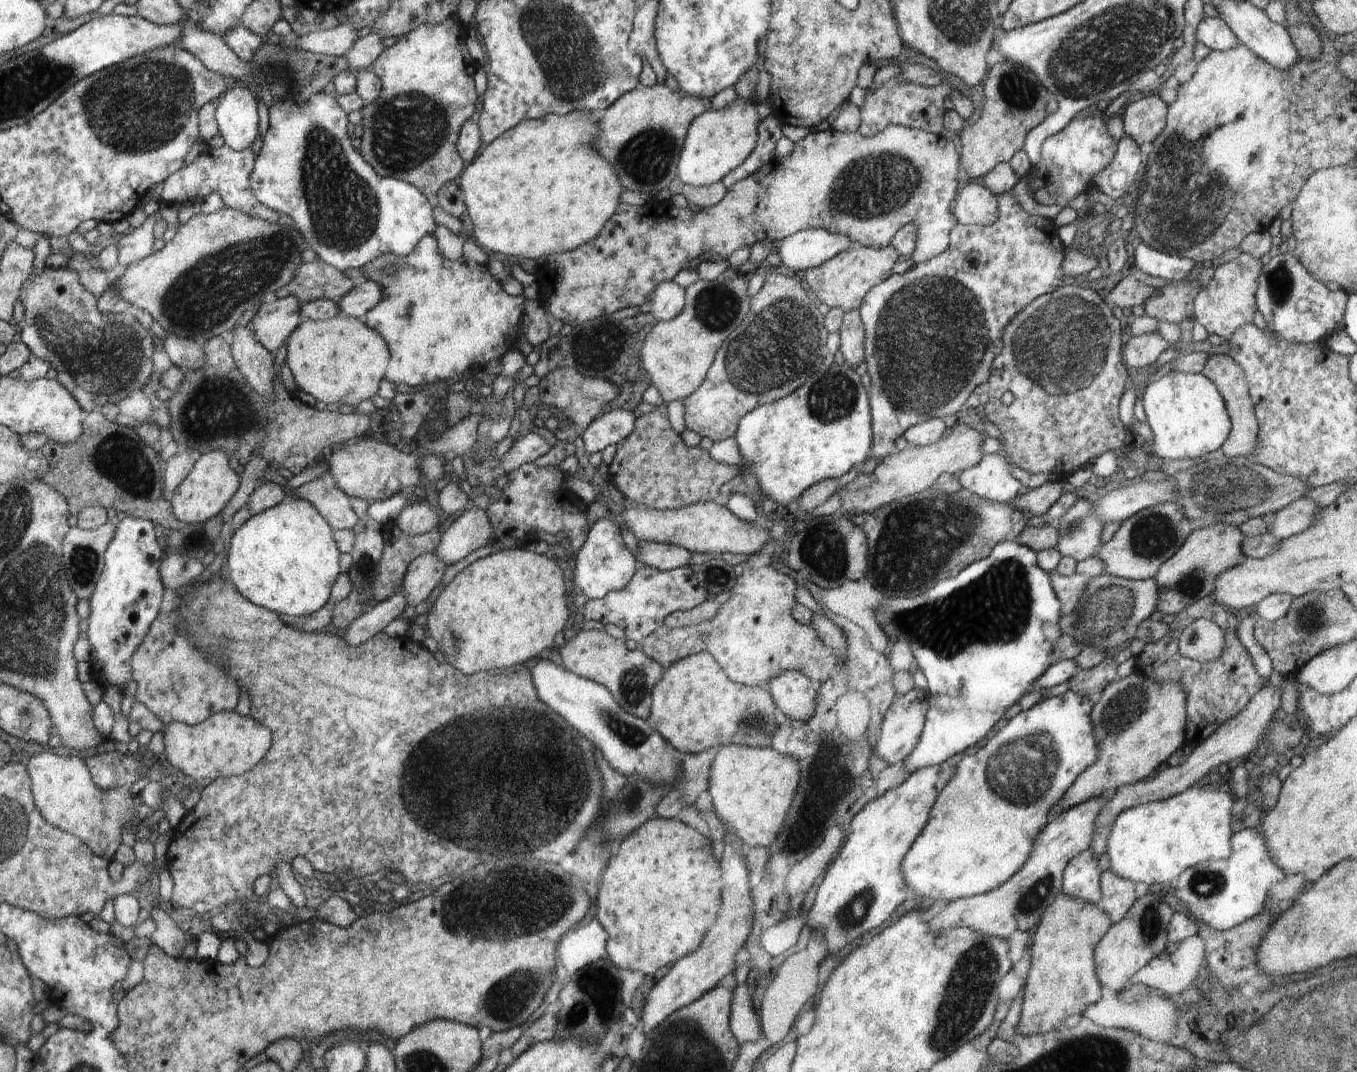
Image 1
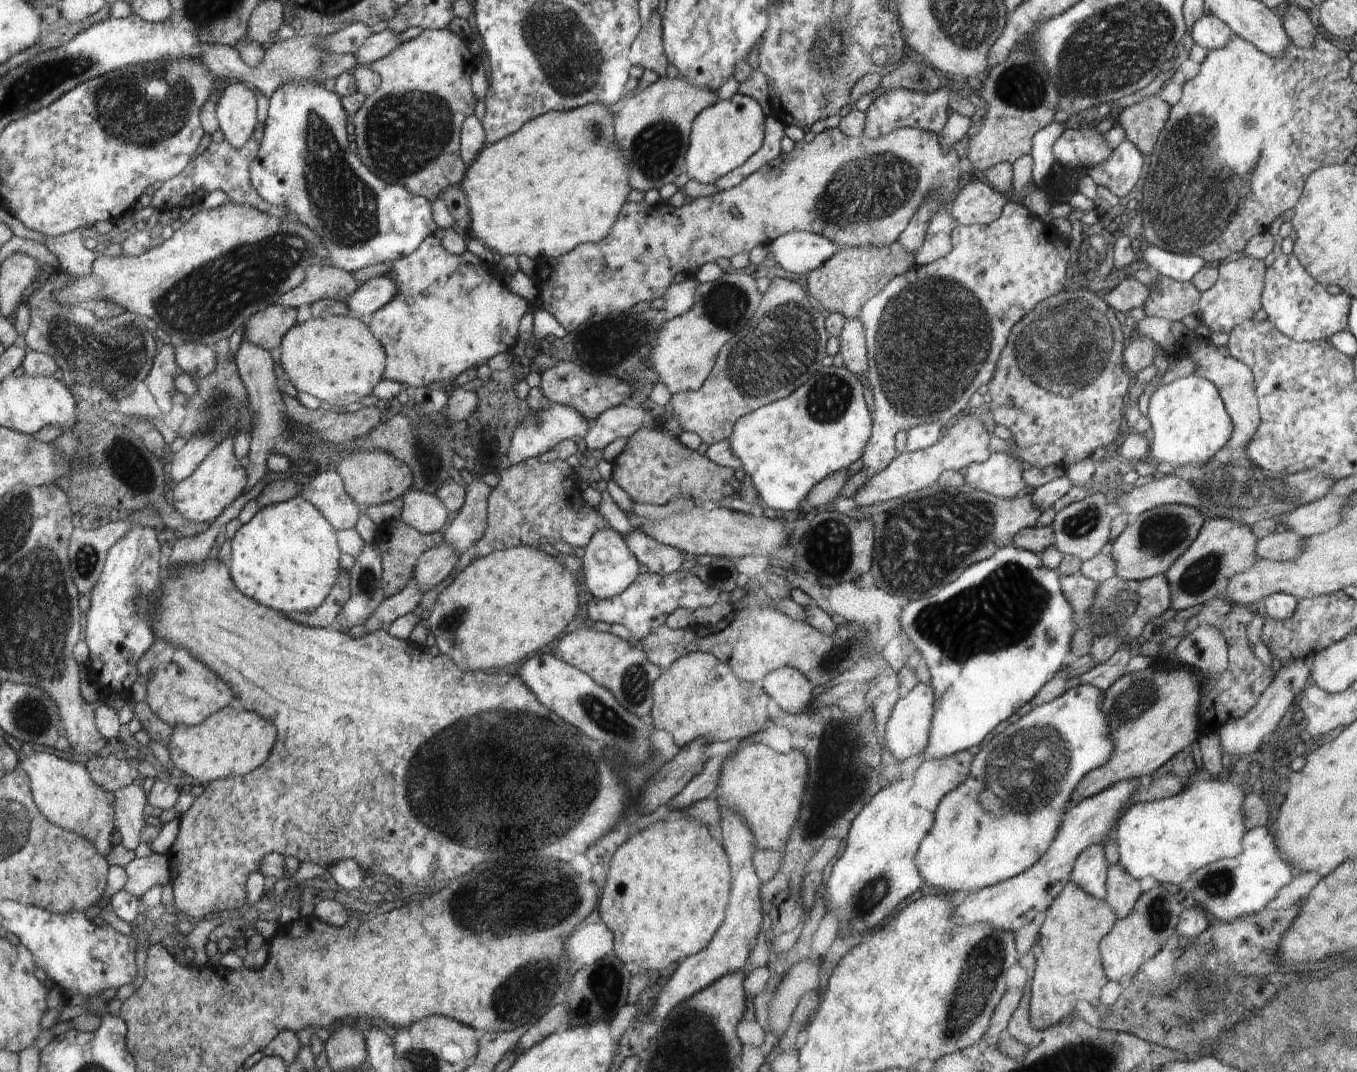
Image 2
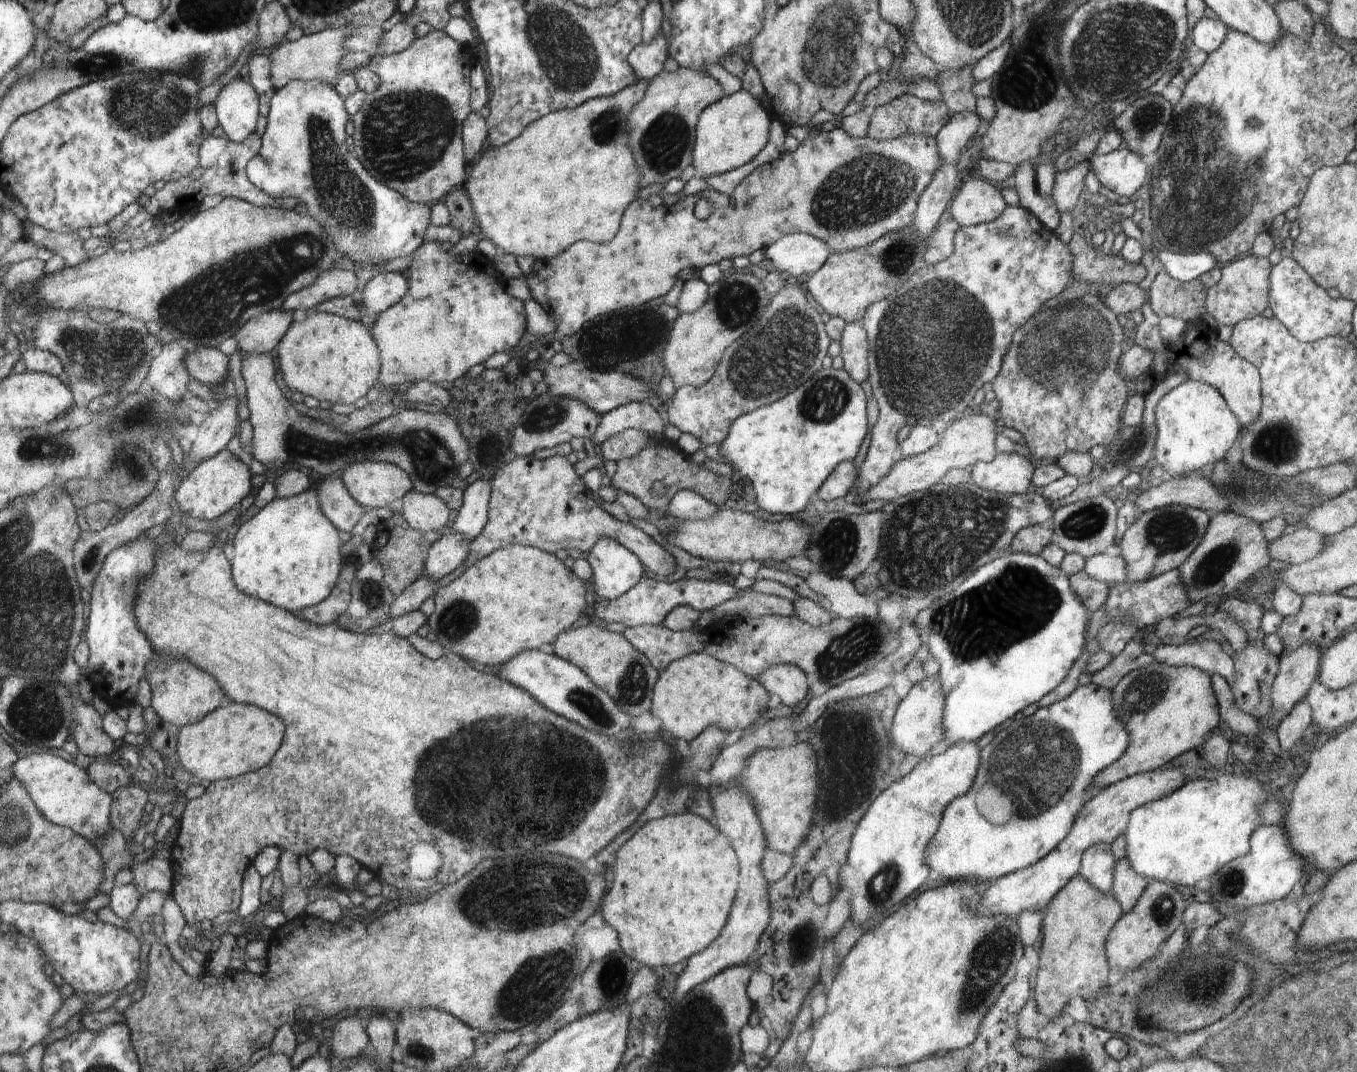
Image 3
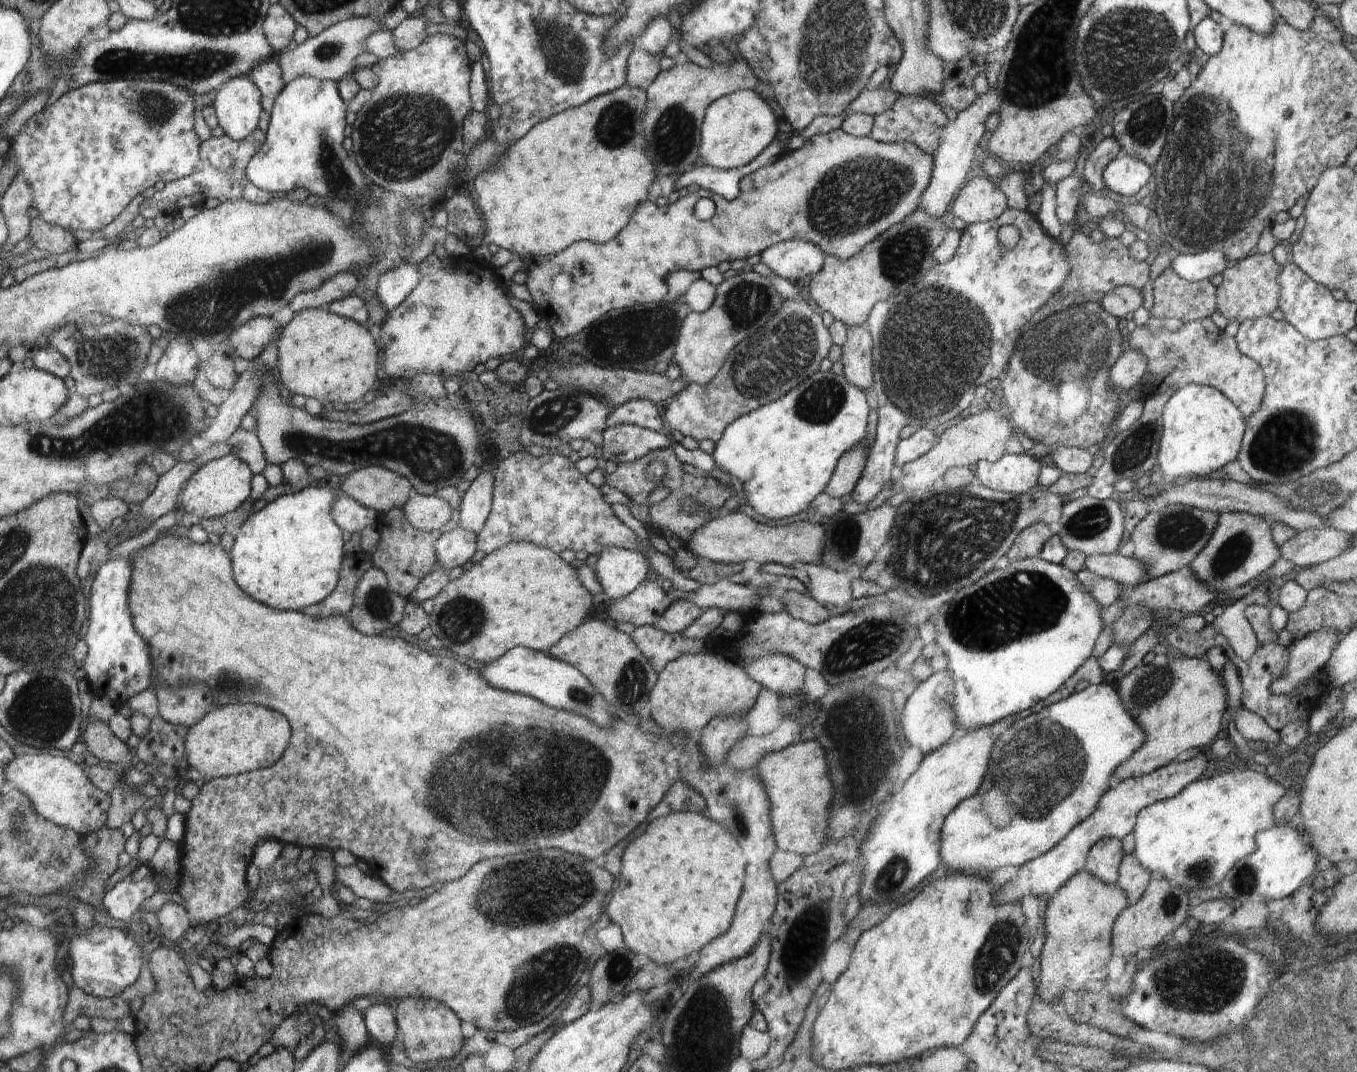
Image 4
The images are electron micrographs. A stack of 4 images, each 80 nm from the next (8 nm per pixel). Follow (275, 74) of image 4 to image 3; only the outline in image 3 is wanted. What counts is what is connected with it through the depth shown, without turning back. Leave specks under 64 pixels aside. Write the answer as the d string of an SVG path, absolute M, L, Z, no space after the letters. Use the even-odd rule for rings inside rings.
M253 54L248 58L245 72L247 79L259 94L260 114L266 117L270 108L270 99L276 92L271 79L271 60L265 54Z

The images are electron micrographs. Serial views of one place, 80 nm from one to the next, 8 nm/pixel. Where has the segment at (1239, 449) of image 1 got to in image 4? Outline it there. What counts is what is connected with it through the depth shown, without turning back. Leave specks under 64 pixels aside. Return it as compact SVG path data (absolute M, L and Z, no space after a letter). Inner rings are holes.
M1210 317L1184 323L1174 332L1169 331L1164 326L1154 332L1149 331L1145 325L1131 326L1126 332L1126 337L1131 350L1144 353L1148 359L1146 372L1138 384L1138 390L1136 390L1135 400L1142 401L1142 404L1146 398L1161 394L1168 387L1177 391L1190 383L1210 385L1227 396L1238 407L1238 410L1241 410L1246 420L1260 406L1265 396L1265 376L1262 367L1255 360L1242 354L1242 351L1237 347L1235 338L1229 337L1222 329L1218 328Z

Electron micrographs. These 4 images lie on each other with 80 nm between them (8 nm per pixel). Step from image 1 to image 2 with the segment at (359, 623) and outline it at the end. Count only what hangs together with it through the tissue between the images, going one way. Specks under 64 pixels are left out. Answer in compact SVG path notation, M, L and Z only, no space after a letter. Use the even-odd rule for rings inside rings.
M410 580L409 584L394 596L388 596L380 606L373 612L373 616L365 622L367 633L377 630L388 630L388 626L405 614L412 613L420 604L423 596L419 584Z

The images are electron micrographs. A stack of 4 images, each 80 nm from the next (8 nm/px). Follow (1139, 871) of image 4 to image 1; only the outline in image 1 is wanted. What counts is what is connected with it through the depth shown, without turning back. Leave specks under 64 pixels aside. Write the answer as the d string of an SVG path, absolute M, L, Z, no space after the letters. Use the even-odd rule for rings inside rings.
M1110 870L1101 872L1101 899L1096 904L1113 923L1120 922L1136 902L1135 882Z

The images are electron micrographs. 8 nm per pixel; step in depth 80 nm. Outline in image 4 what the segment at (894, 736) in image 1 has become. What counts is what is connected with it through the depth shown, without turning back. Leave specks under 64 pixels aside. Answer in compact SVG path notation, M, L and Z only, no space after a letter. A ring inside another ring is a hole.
M946 669L932 673L926 680L910 694L905 702L900 720L903 726L903 734L910 745L922 749L923 754L939 749L958 732L959 724L955 715L953 704L955 701L955 678Z

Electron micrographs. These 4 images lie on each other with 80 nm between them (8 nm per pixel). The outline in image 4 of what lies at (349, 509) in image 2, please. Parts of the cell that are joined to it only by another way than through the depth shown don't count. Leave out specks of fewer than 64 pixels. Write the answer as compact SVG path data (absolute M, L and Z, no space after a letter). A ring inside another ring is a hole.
M338 492L337 504L333 508L333 518L342 530L348 531L348 534L375 526L380 516L379 511L365 507L357 500Z

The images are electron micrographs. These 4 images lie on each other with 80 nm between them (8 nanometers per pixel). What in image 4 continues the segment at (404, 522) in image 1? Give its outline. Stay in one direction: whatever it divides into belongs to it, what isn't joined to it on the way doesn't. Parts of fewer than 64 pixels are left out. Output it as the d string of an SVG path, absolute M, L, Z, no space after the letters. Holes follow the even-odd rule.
M414 493L402 508L409 522L421 531L441 531L452 518L450 503L436 495Z

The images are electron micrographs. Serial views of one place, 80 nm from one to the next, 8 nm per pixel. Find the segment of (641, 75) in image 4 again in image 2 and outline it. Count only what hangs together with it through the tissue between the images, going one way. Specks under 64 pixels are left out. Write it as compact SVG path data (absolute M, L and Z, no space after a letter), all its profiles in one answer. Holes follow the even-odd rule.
M655 9L651 23L642 28L636 42L632 44L632 51L629 53L630 62L634 62L645 70L655 72L659 77L667 74L668 60L663 49L663 20Z

